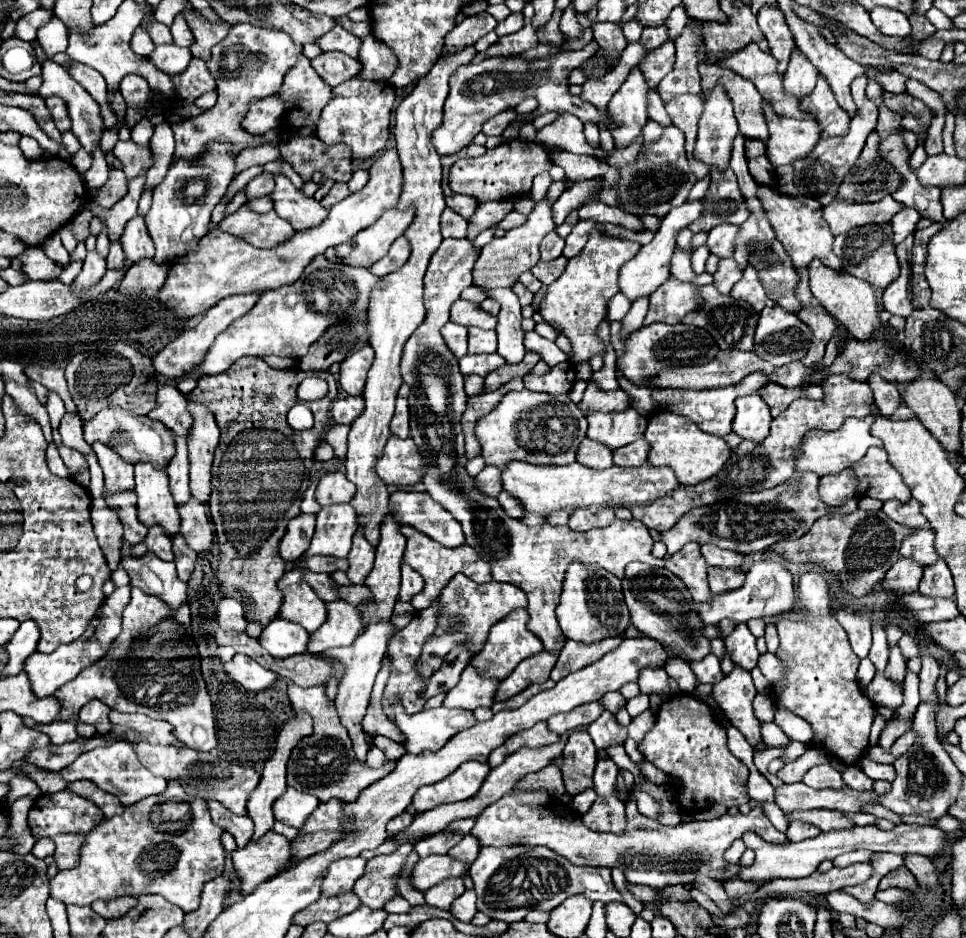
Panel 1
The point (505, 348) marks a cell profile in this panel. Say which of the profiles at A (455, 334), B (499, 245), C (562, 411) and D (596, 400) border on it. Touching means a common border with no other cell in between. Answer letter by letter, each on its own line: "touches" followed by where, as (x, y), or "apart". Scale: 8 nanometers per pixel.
A: apart
B: touches (498, 287)
C: apart
D: apart

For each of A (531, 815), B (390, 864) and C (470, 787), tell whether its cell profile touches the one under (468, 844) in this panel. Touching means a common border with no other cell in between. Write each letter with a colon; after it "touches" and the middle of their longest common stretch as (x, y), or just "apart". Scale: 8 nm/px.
A: touches (475, 838)
B: apart
C: apart

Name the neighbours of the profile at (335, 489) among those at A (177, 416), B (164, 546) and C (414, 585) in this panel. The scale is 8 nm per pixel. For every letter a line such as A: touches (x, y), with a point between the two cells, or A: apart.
A: apart
B: apart
C: apart

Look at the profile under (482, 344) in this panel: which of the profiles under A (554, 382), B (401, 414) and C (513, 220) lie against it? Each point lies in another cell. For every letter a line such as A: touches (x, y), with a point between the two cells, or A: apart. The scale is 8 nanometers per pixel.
A: apart
B: apart
C: apart

